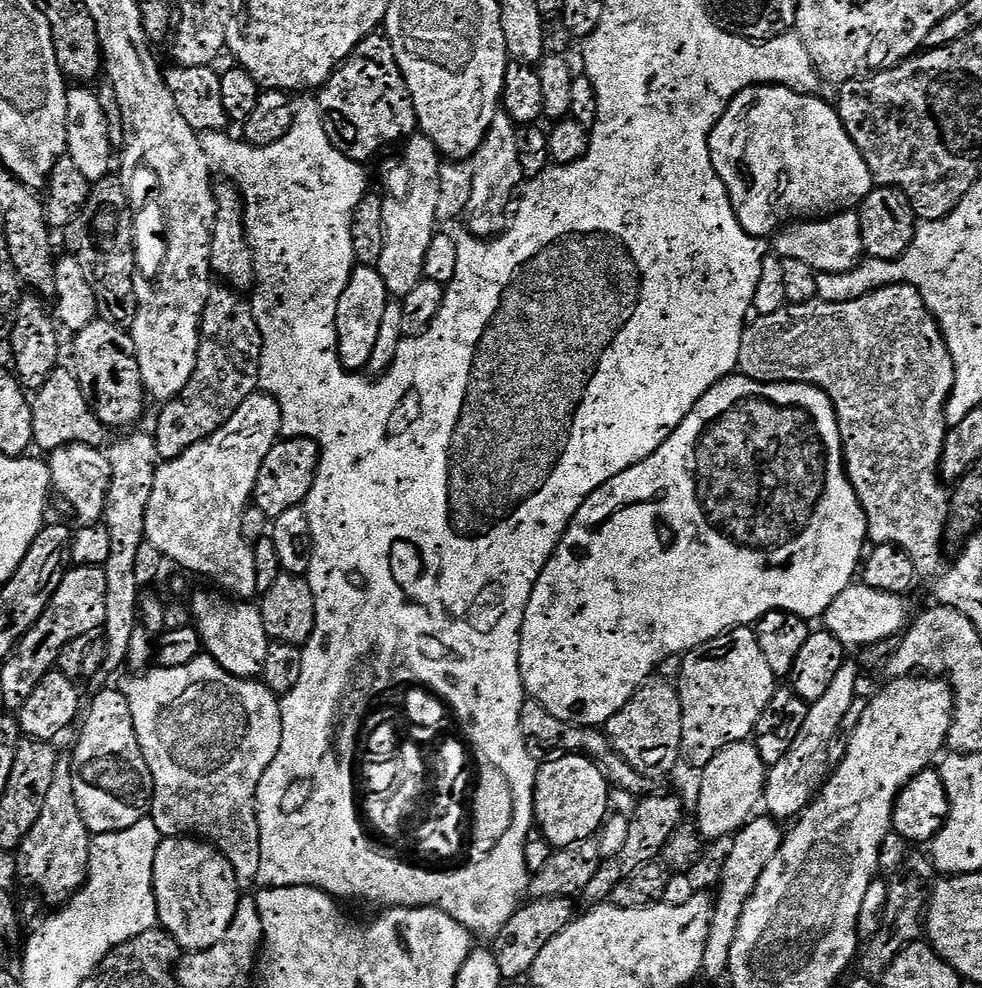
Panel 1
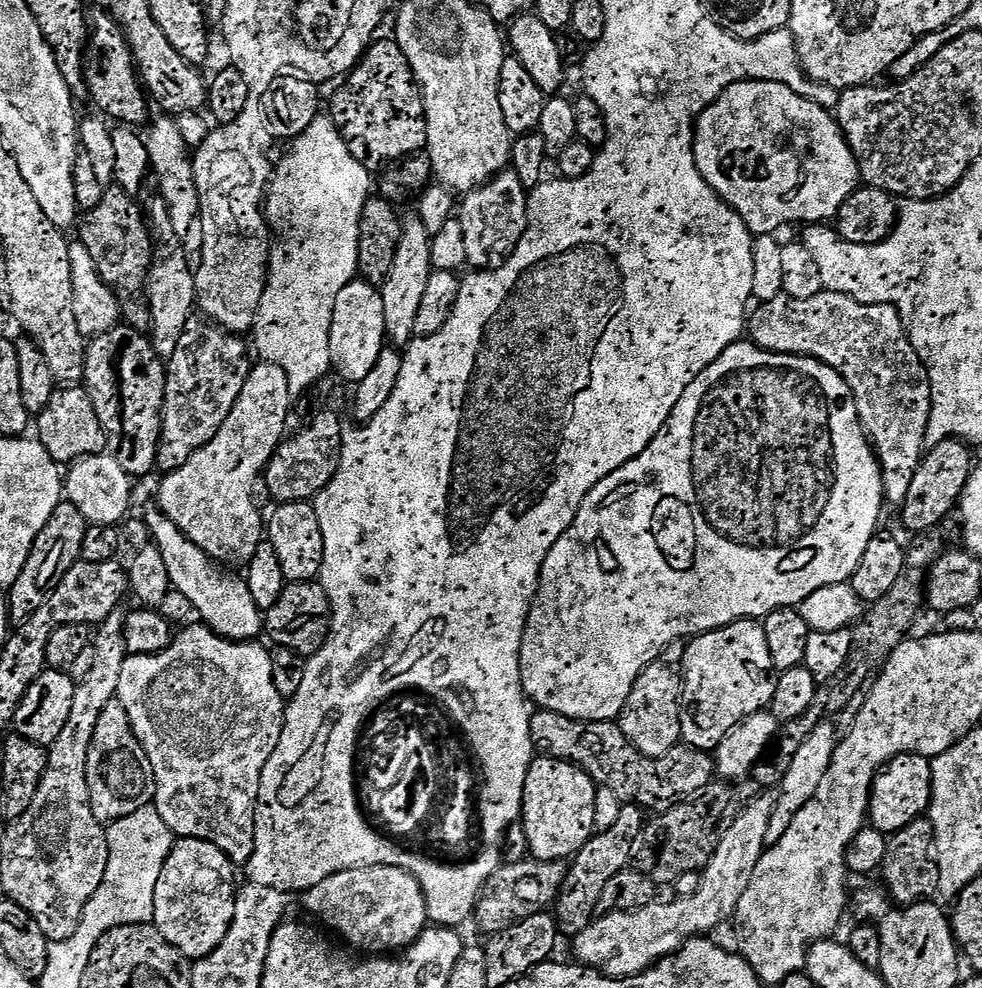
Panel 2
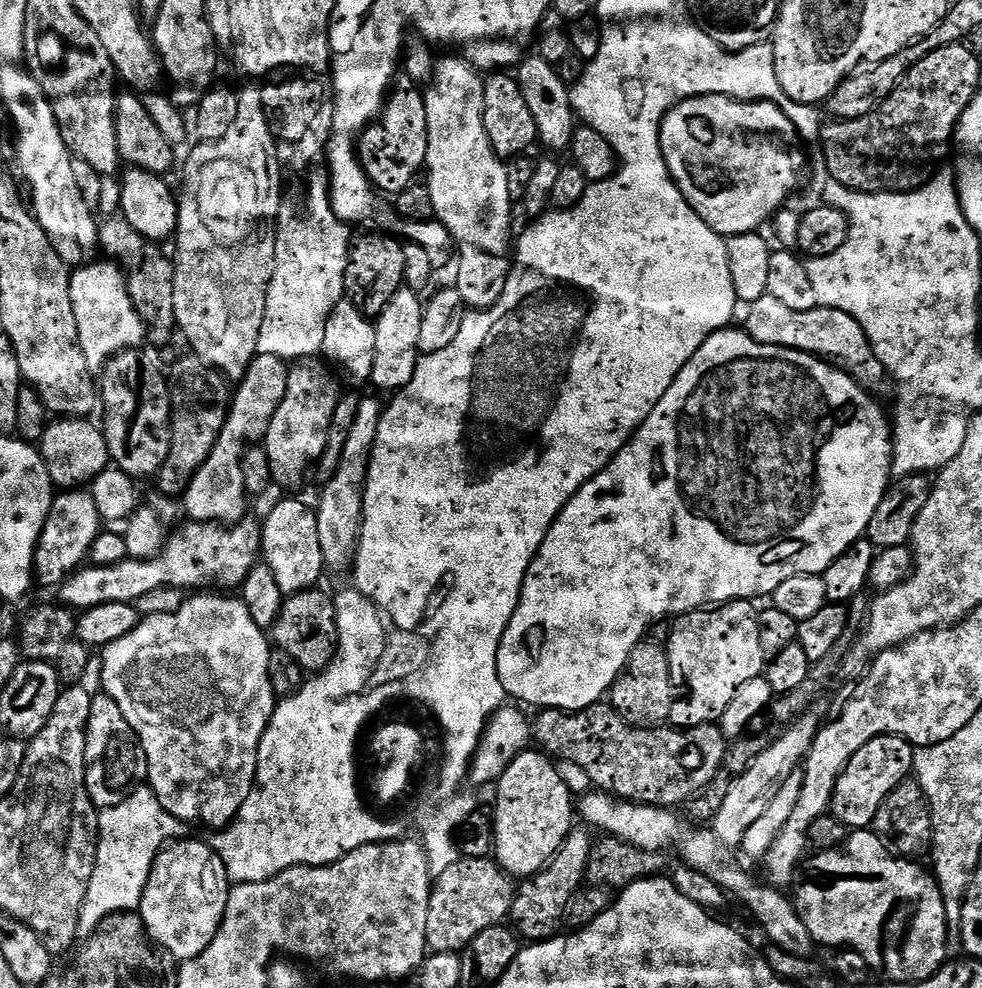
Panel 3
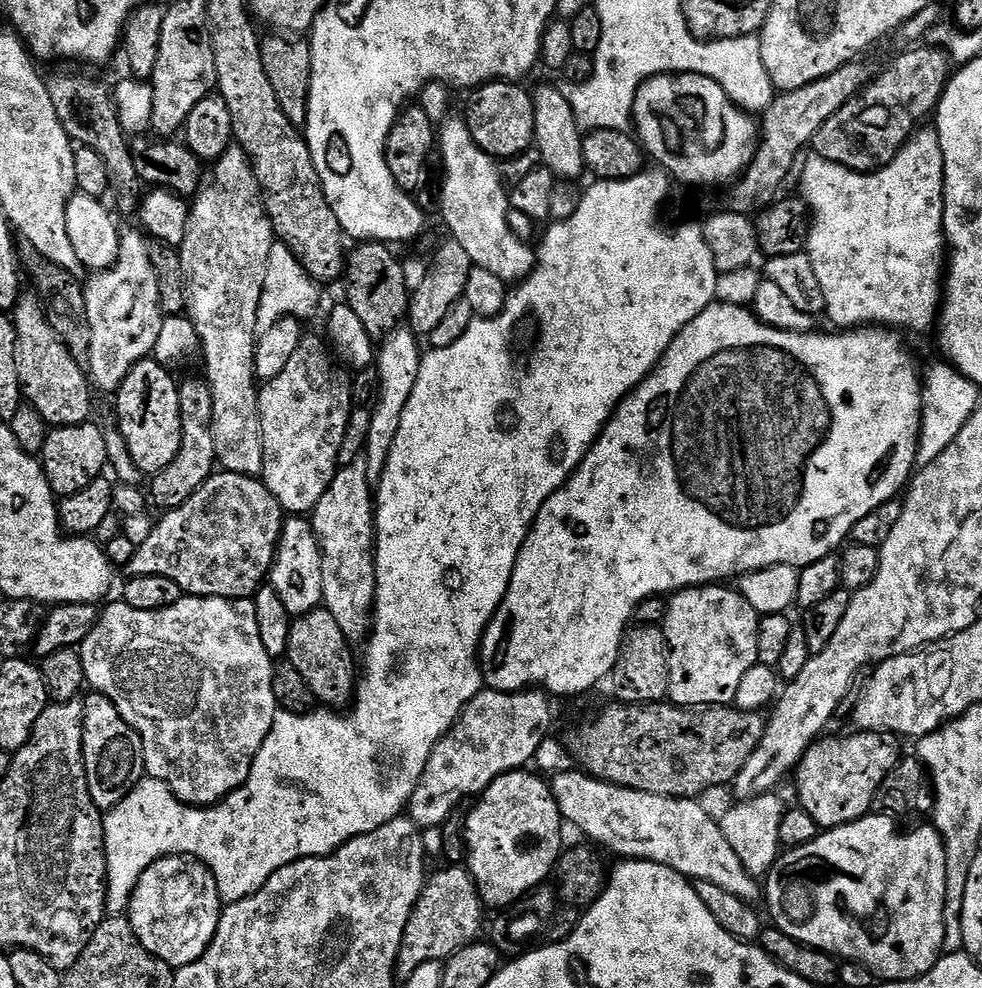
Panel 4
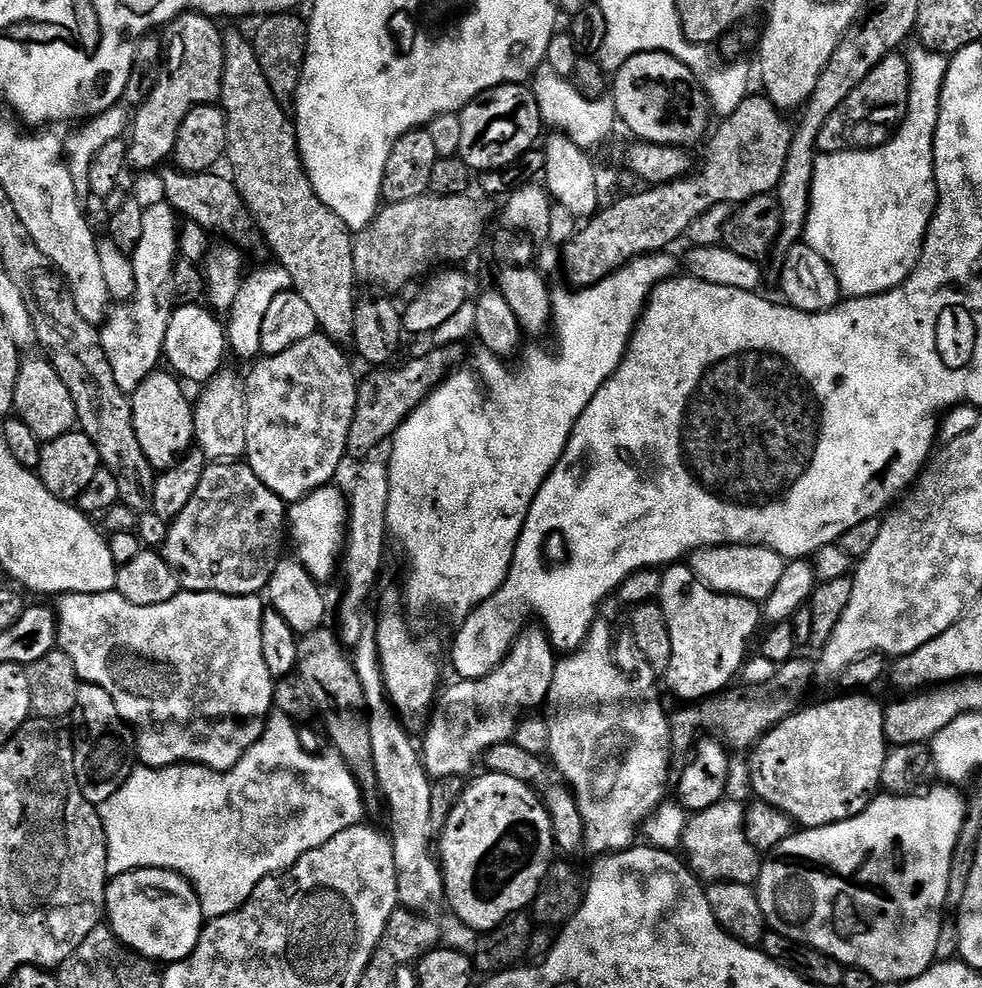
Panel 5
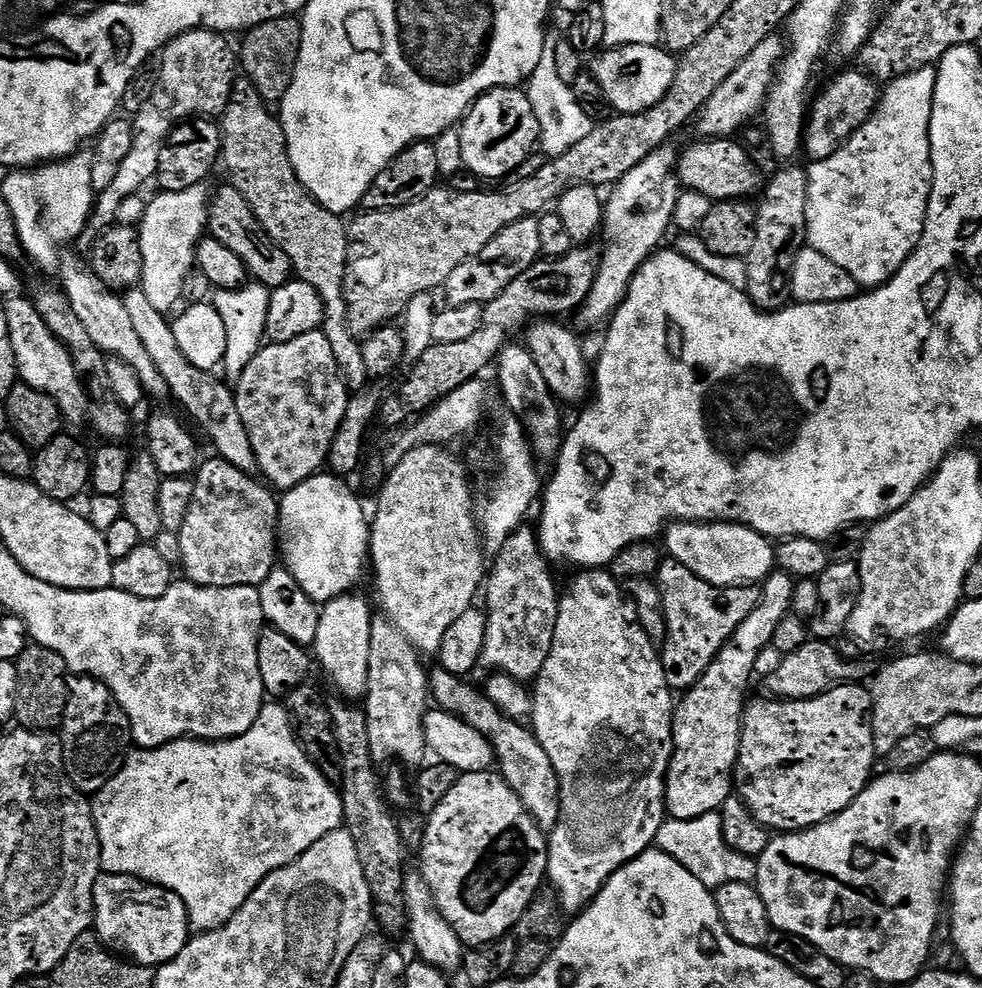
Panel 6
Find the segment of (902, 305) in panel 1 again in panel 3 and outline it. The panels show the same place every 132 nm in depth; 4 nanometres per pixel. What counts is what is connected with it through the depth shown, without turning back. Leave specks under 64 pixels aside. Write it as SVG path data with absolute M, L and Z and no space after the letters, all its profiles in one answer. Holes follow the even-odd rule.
M769 294L759 296L753 304L747 305L746 331L763 344L781 344L784 348L794 348L798 352L811 352L813 356L827 358L873 394L886 391L890 385L890 373L872 349L872 344L855 317L838 308L815 307L806 306L796 310L786 306L778 297Z

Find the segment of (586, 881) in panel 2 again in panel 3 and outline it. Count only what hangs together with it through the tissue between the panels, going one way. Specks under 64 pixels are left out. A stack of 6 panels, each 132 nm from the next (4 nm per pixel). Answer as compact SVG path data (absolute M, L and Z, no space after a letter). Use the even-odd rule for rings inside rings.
M573 827L564 845L556 853L556 857L549 862L542 872L525 879L524 884L515 889L510 924L525 941L539 942L541 940L554 940L561 935L560 927L566 924L564 915L572 907L585 883L588 874L588 859L594 843L594 836L587 827Z

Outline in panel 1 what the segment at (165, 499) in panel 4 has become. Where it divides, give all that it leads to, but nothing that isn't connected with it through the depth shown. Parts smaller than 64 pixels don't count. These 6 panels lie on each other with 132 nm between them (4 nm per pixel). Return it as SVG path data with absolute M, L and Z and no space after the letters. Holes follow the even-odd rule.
M214 286L208 295L204 313L200 319L202 331L200 345L196 355L196 365L188 385L172 400L163 405L160 417L156 420L154 437L157 444L157 454L161 461L173 460L182 455L190 446L208 440L232 416L234 405L257 391L260 383L260 350L262 337L260 327L252 316L252 305L239 291L228 286Z

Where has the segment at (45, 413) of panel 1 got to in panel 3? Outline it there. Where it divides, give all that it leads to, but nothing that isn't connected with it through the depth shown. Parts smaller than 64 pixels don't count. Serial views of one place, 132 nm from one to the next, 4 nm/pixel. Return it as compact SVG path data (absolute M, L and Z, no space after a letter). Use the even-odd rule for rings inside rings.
M66 416L56 418L44 429L44 436L38 443L38 451L44 460L46 470L50 474L53 485L60 490L80 490L85 486L91 485L100 474L110 468L110 457L108 455L108 447L106 446L106 438L103 431L99 427L92 425L93 421L88 418L79 416Z

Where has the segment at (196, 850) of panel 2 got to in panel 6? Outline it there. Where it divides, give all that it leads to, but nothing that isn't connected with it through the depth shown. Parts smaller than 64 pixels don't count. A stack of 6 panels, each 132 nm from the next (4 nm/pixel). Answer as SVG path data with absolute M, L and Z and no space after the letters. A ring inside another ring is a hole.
M101 875L94 888L94 932L104 947L137 964L168 964L190 939L188 907L170 890L132 876Z

